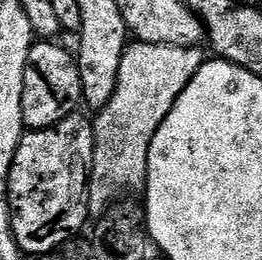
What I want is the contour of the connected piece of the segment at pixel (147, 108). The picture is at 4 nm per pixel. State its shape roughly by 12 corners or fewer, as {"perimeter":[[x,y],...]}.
{"perimeter":[[131,42],[93,116],[88,211],[146,182],[148,149],[197,46]]}

